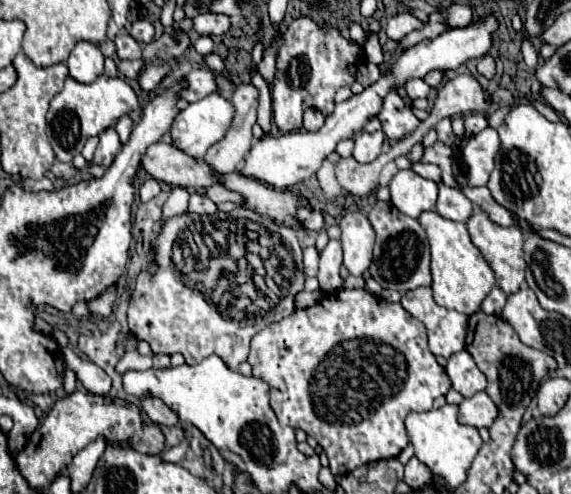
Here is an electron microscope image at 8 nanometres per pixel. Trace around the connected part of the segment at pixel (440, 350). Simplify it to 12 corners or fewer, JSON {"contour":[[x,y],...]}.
{"contour":[[430,288],[400,302],[428,330],[434,356],[464,350],[468,316],[438,306]]}

